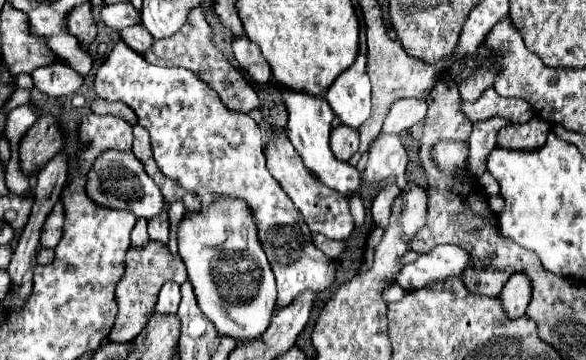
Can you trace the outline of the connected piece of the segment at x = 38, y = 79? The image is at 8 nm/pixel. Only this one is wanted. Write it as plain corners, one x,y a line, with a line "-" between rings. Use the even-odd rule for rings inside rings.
52,62
48,66
42,66
30,76
34,80
34,86
48,96
74,94
82,86
82,76
78,76
70,66
62,62

